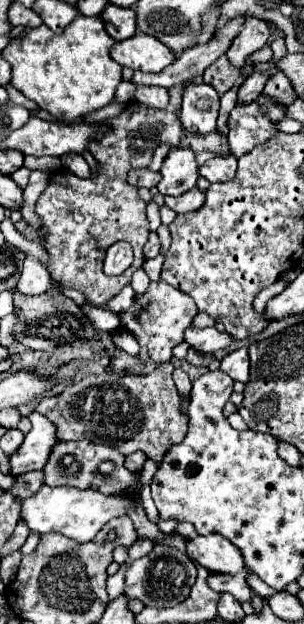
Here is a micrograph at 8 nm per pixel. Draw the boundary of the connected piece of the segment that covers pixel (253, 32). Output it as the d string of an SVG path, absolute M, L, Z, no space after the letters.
M246 16L240 34L234 38L234 42L230 44L226 56L230 58L230 62L238 68L242 68L244 60L248 54L260 50L266 42L268 42L268 24L256 16Z

